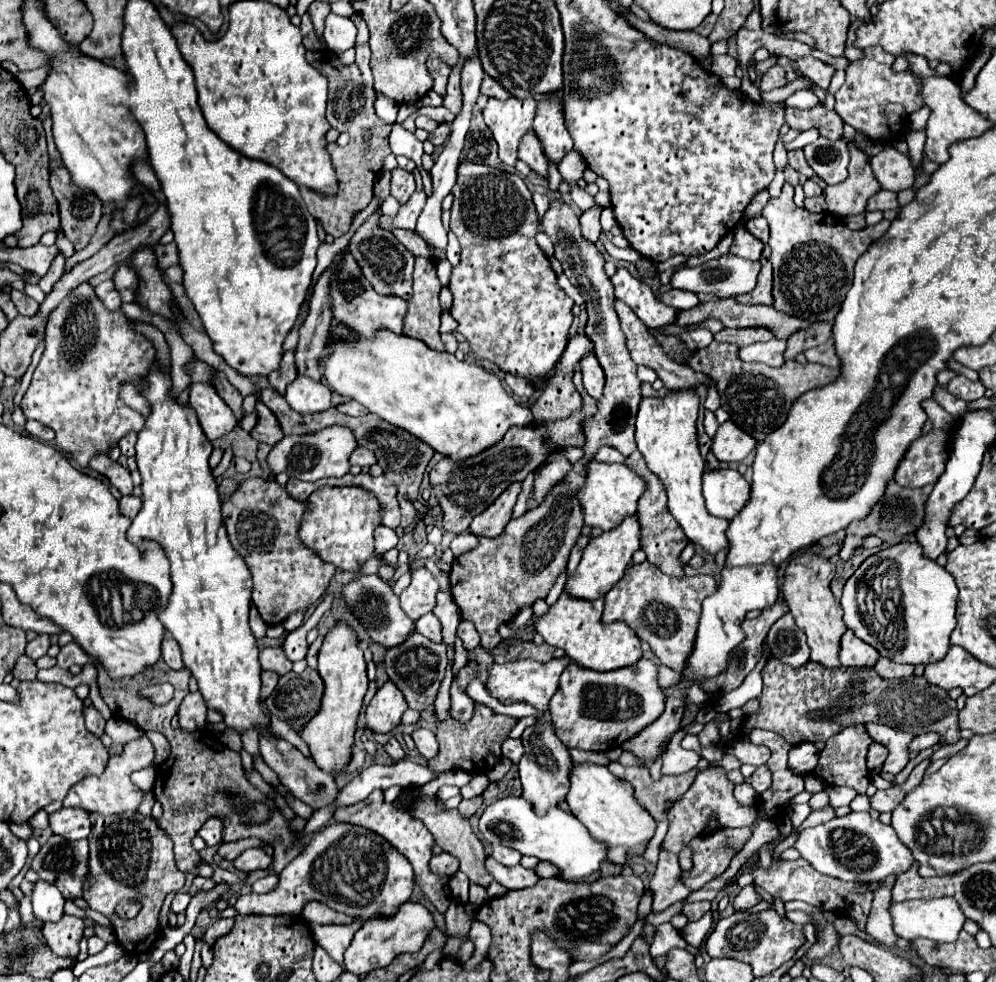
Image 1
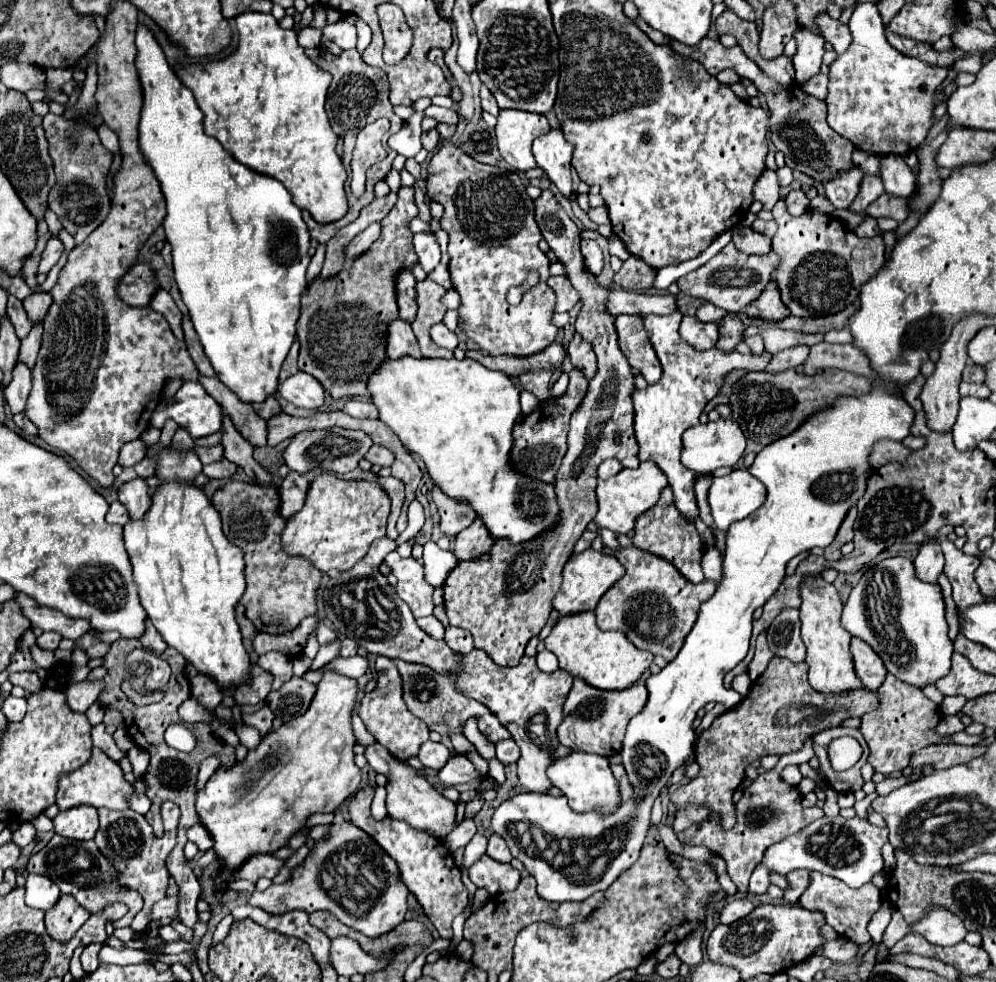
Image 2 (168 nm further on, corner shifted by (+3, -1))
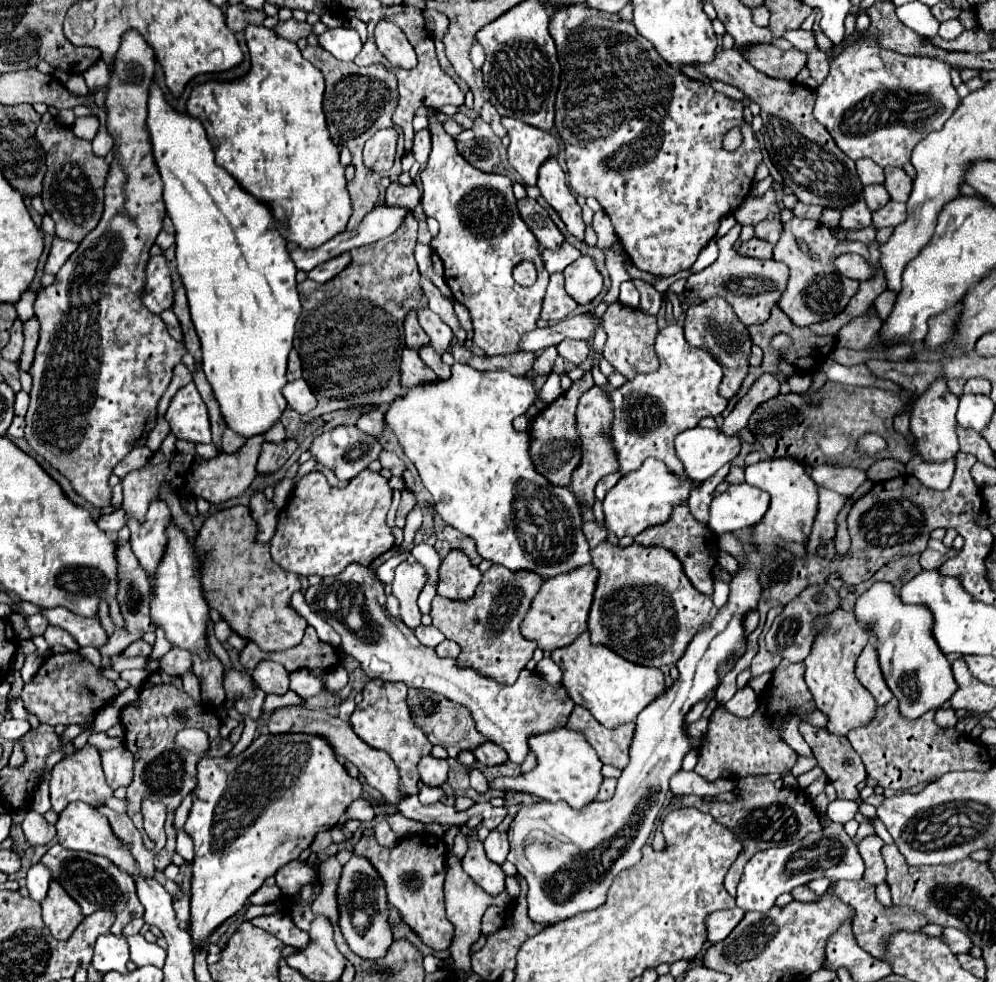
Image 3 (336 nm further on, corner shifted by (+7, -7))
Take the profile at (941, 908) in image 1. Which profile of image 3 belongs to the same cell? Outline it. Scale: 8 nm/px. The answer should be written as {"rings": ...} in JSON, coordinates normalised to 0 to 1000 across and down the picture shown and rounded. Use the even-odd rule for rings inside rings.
{"rings":[[[948,944],[944,956],[954,964],[956,970],[972,970],[974,964],[976,964],[976,958],[972,956],[972,952],[968,952],[966,948],[962,946],[956,946],[956,944]]]}

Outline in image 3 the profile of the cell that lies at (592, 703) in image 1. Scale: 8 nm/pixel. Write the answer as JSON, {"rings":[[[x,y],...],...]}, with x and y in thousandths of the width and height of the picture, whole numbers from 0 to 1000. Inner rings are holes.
{"rings":[[[578,718],[570,730],[568,740],[572,744],[584,746],[588,751],[588,755],[596,761],[596,765],[600,767],[604,777],[616,779],[620,783],[629,781],[631,777],[631,761],[635,755],[635,744],[637,744],[637,736],[627,736],[620,738],[616,742],[610,742],[606,738],[602,738],[594,726],[590,726],[586,720]]]}

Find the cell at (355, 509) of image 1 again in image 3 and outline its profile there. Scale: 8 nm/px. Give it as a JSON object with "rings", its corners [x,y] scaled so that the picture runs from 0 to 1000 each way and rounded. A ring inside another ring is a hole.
{"rings":[[[367,478],[349,496],[337,498],[329,494],[323,482],[313,480],[301,488],[289,512],[279,522],[277,545],[271,551],[273,569],[287,581],[307,588],[335,588],[351,573],[371,575],[396,555],[394,541],[388,535],[392,514],[394,498],[382,482]]]}

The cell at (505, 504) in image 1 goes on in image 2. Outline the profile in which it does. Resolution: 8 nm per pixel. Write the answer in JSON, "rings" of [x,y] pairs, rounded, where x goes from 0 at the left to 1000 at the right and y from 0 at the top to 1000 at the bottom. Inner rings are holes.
{"rings":[[[478,529],[472,537],[468,537],[456,553],[456,565],[460,571],[474,571],[482,569],[486,563],[492,561],[496,555],[496,549],[490,545],[488,537],[482,529]]]}

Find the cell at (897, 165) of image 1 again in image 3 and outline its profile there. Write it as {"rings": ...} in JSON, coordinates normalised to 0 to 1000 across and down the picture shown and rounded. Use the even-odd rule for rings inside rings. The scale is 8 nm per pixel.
{"rings":[[[890,170],[888,172],[888,178],[890,178],[890,184],[888,184],[888,190],[894,199],[896,205],[912,205],[914,201],[914,195],[916,195],[916,182],[908,176],[908,172],[902,172],[902,170]]]}

